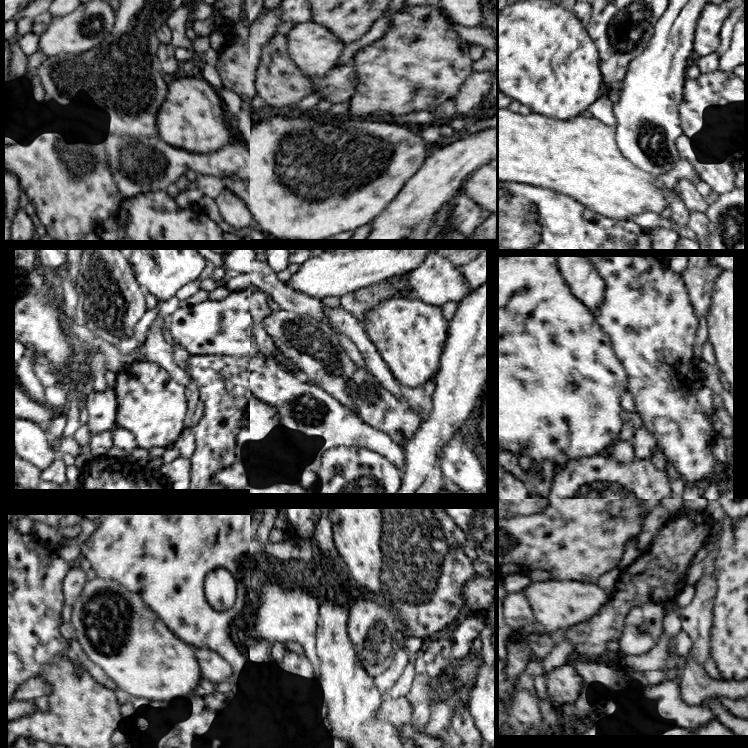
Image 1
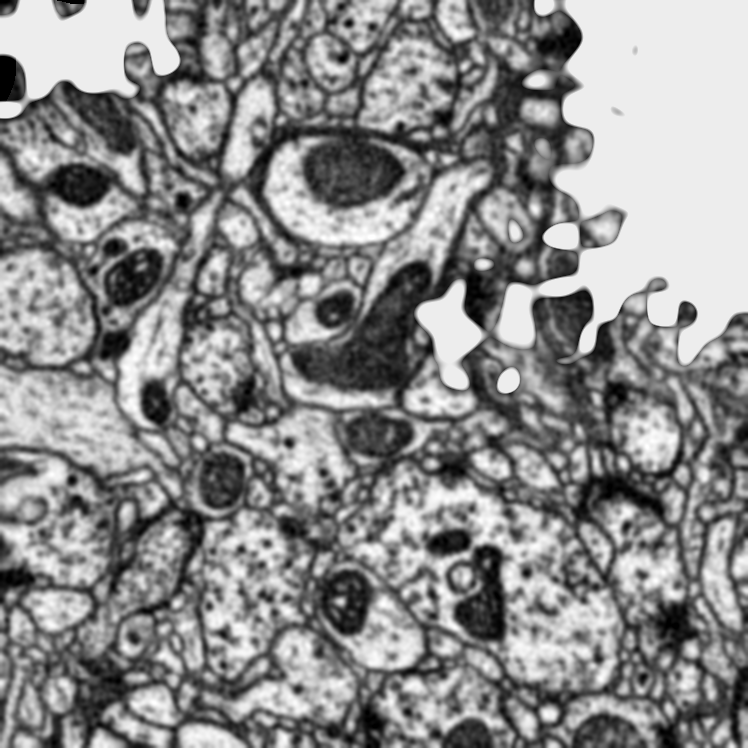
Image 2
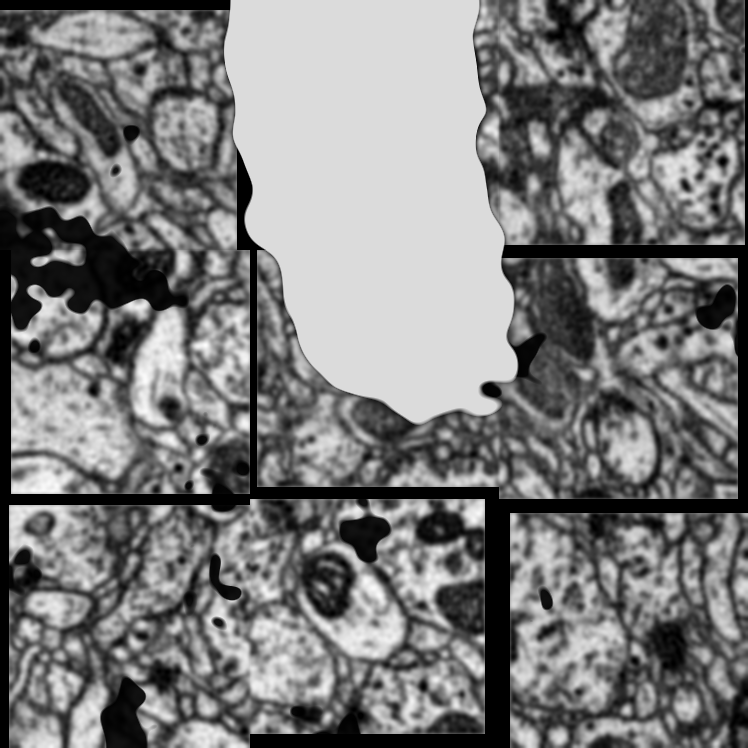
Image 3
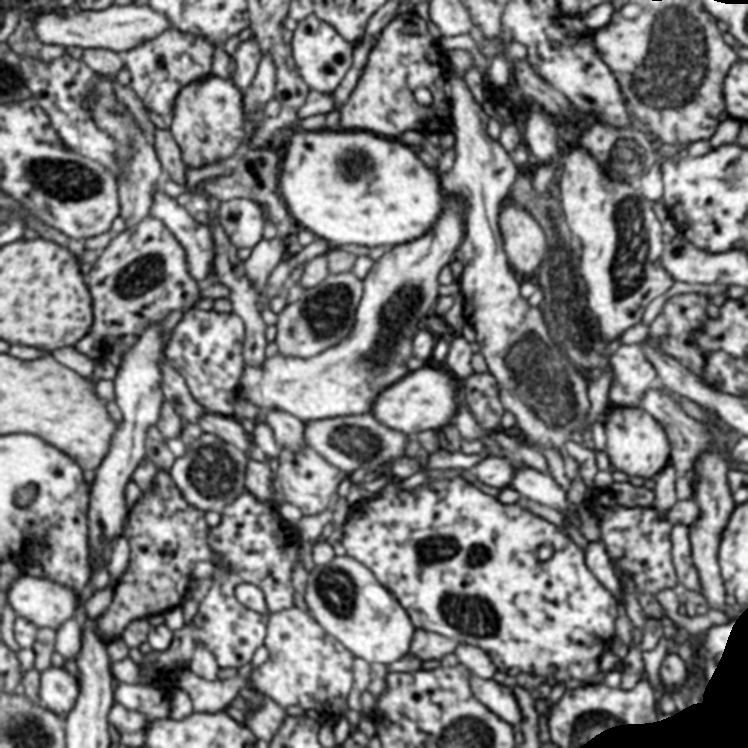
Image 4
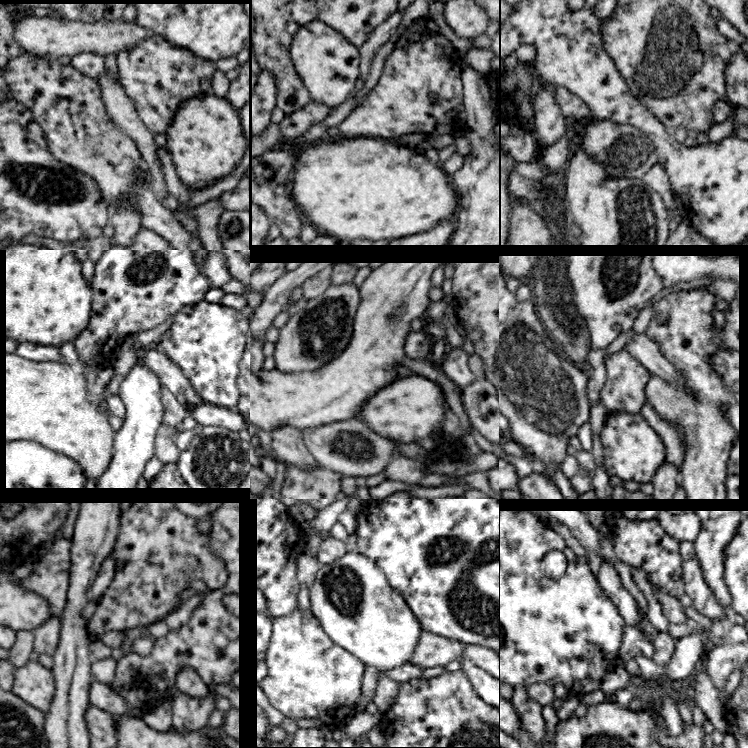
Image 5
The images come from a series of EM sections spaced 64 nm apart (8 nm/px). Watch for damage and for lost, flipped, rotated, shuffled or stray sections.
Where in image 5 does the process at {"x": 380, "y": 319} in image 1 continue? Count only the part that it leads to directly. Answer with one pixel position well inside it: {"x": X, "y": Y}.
{"x": 205, "y": 143}

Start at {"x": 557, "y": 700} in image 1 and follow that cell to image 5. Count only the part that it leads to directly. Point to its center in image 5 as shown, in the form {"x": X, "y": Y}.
{"x": 31, "y": 683}

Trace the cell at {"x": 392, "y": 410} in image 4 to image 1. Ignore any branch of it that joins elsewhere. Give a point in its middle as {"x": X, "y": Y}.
{"x": 194, "y": 115}

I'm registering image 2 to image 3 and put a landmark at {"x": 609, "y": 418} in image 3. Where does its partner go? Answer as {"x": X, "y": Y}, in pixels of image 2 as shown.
{"x": 624, "y": 412}

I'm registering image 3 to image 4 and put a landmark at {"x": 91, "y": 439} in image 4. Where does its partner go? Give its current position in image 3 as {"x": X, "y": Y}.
{"x": 106, "y": 456}

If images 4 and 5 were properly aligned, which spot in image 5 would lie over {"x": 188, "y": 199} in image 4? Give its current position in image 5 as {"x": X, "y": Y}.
{"x": 184, "y": 209}

